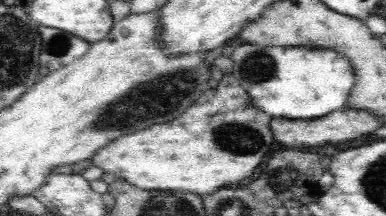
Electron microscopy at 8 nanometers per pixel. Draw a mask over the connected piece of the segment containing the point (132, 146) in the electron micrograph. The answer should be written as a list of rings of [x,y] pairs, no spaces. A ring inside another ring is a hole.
[[[231,72],[222,73],[220,83],[216,87],[208,86],[205,90],[180,117],[168,123],[156,123],[150,129],[136,131],[128,137],[120,137],[120,141],[112,141],[108,149],[100,149],[92,157],[92,165],[148,191],[183,191],[202,198],[218,189],[240,187],[242,181],[252,179],[254,171],[262,163],[262,157],[266,157],[274,145],[274,134],[270,128],[273,117],[252,102],[250,95]]]

